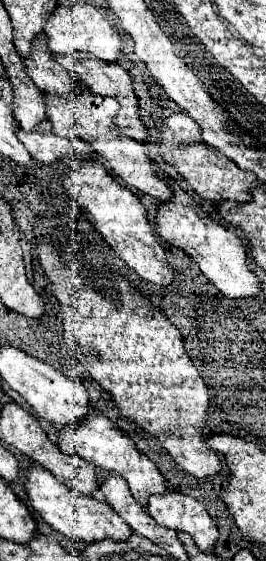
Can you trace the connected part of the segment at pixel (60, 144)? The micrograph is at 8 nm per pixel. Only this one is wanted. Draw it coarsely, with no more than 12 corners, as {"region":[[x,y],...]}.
{"region":[[49,120],[17,138],[41,164],[93,158],[87,142],[53,134]]}

